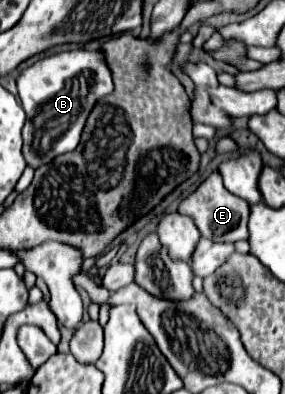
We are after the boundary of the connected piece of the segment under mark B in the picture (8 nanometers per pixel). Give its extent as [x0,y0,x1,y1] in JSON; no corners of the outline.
[16,49,112,169]

